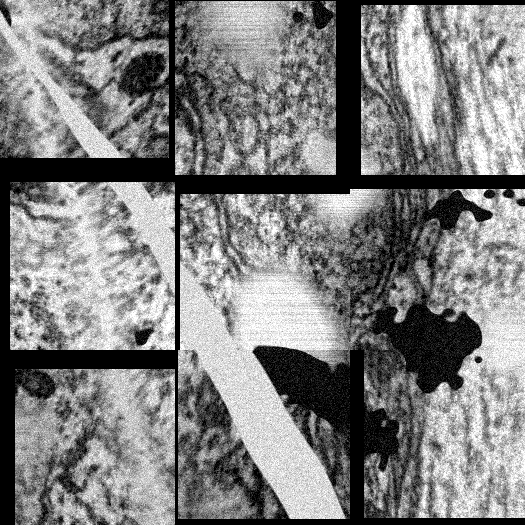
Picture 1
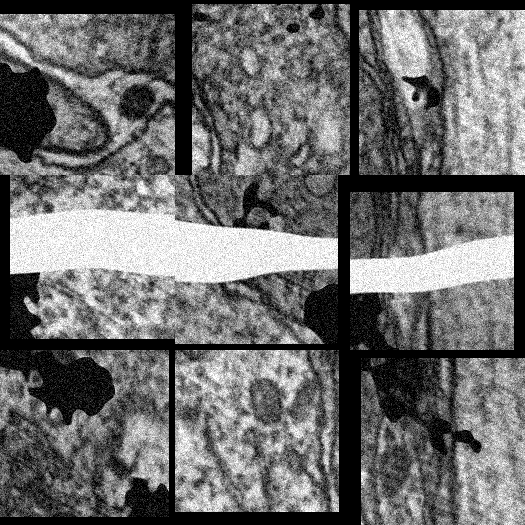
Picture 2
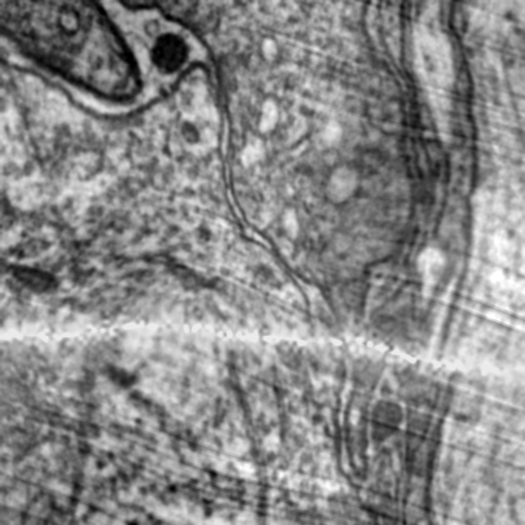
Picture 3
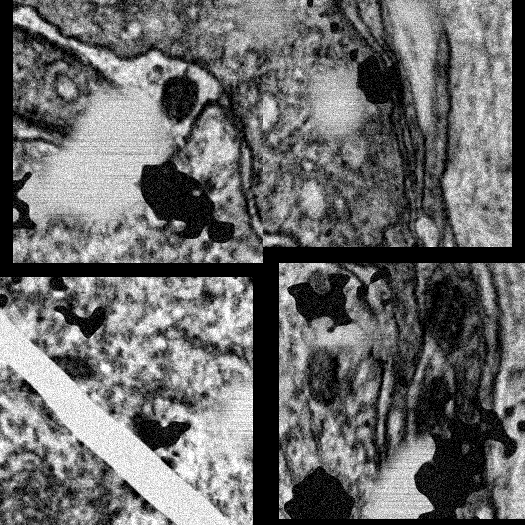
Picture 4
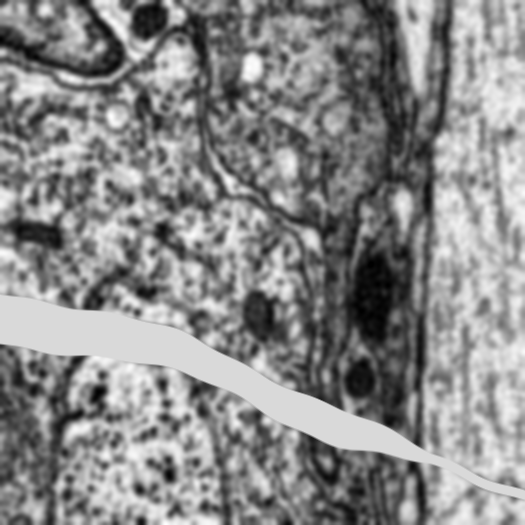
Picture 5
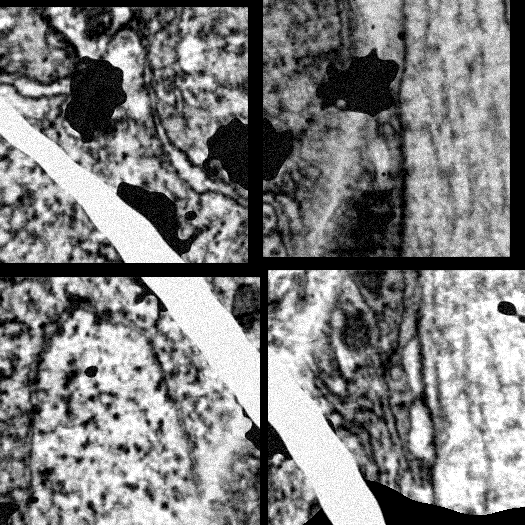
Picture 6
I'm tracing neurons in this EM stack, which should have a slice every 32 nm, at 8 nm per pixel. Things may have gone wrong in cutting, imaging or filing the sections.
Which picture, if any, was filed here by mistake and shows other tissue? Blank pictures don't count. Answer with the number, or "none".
none

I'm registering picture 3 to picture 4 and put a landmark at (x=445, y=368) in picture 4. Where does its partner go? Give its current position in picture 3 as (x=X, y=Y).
(x=399, y=396)

